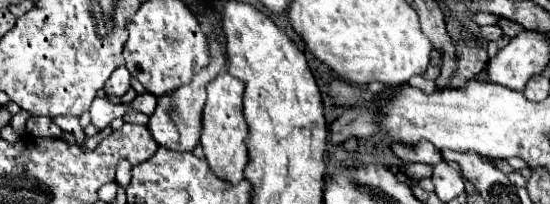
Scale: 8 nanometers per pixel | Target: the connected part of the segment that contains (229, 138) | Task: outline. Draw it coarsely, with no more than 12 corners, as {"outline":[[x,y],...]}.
{"outline":[[228,71],[208,83],[202,135],[210,167],[230,183],[250,161],[246,85]]}

